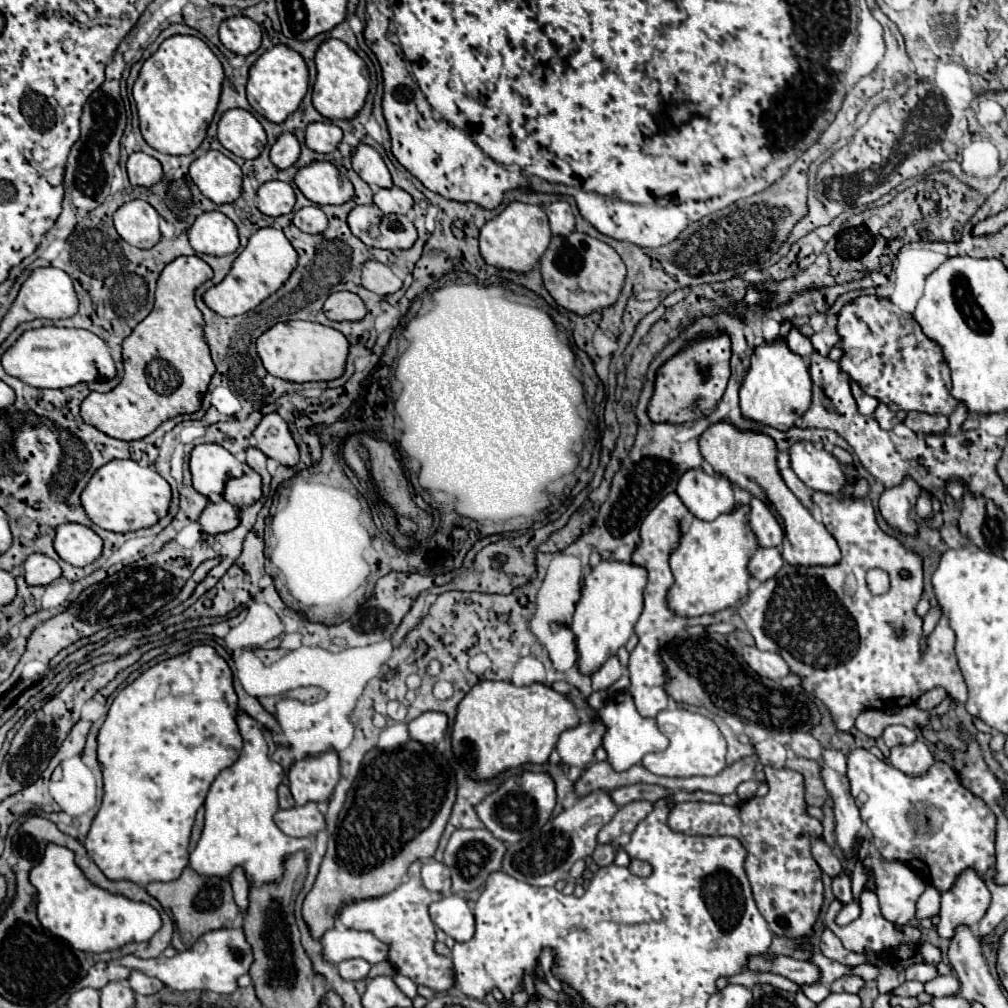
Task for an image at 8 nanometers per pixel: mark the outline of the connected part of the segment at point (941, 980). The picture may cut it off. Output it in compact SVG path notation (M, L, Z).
M937 976L925 984L925 992L931 996L953 996L959 992L959 980L955 976Z

